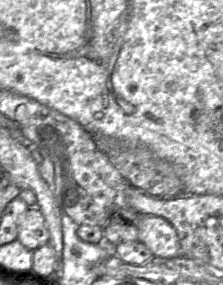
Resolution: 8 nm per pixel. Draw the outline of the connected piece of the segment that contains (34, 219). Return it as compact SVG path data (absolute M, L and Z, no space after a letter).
M30 207L19 216L17 240L31 251L49 243L50 233L44 216L37 207Z

